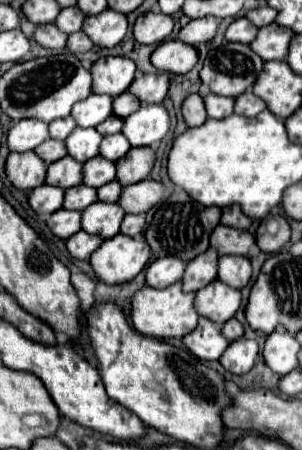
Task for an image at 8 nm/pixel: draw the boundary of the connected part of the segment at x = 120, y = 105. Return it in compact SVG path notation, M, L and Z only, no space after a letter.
M123 92L123 94L113 98L113 114L119 118L131 116L133 112L139 110L139 106L141 106L139 98L135 98L131 92Z

